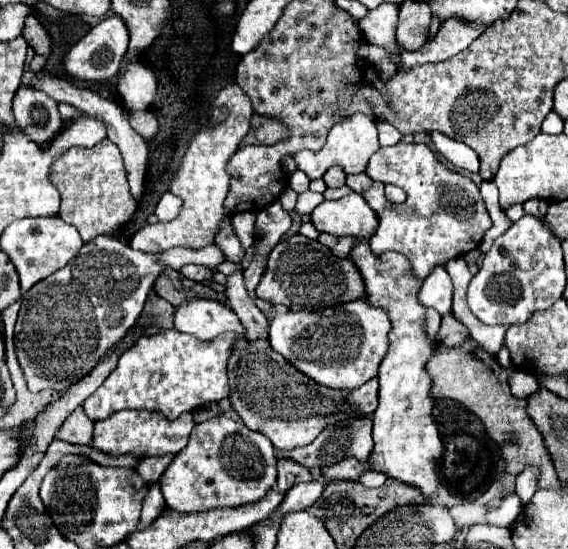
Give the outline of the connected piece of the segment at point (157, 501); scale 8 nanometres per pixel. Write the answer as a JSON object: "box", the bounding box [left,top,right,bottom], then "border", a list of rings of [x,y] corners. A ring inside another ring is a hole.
{"box":[135,482,165,531],"border":[[[158,482],[150,484],[148,494],[146,495],[141,512],[141,519],[139,519],[139,527],[135,531],[141,531],[143,527],[149,527],[157,515],[161,513],[161,509],[165,509],[165,501],[163,501],[163,495],[161,493],[160,485]]]}

